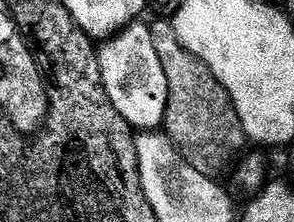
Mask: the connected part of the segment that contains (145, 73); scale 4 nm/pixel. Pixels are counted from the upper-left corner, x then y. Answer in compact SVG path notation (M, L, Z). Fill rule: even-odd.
M148 23L126 24L116 34L100 45L95 59L101 68L101 86L105 97L115 106L117 113L133 130L157 130L164 125L167 106L167 82L162 63L155 54L155 42L151 38Z

